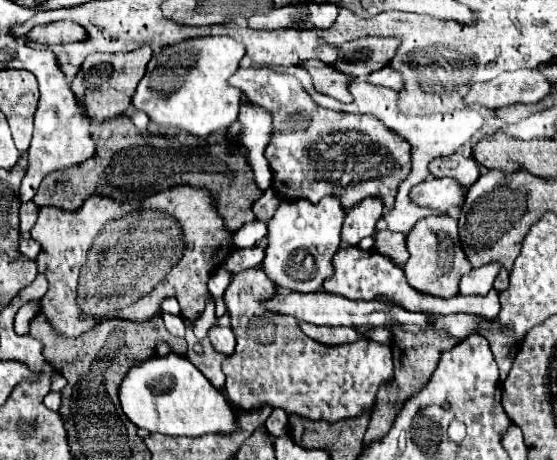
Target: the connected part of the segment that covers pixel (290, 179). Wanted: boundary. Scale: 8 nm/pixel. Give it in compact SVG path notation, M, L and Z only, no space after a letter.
M268 67L238 69L230 85L242 89L248 101L268 109L274 117L274 133L266 147L266 159L274 173L274 189L284 199L304 197L318 203L326 195L336 195L344 209L366 197L382 197L386 211L394 207L398 185L412 167L410 143L390 131L390 147L372 143L372 127L384 127L370 115L338 113L318 107L306 89L292 75L280 75Z

